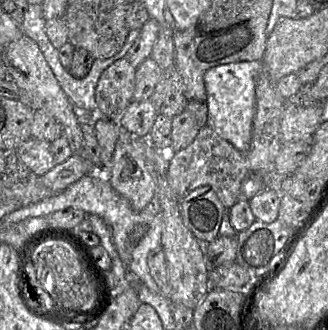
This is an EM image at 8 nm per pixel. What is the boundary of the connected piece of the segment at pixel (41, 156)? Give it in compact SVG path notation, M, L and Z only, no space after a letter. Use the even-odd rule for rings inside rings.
M30 138L21 144L16 151L22 162L37 177L43 176L56 165L51 152L51 142Z

